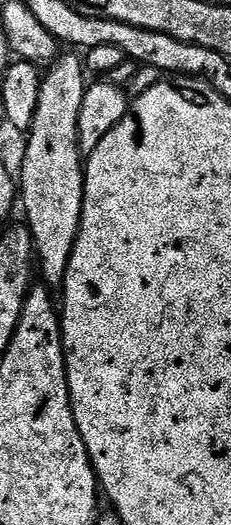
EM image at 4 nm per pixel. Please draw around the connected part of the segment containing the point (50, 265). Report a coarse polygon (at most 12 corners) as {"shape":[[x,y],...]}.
{"shape":[[86,64],[44,72],[21,159],[35,259],[64,284],[81,228]]}

